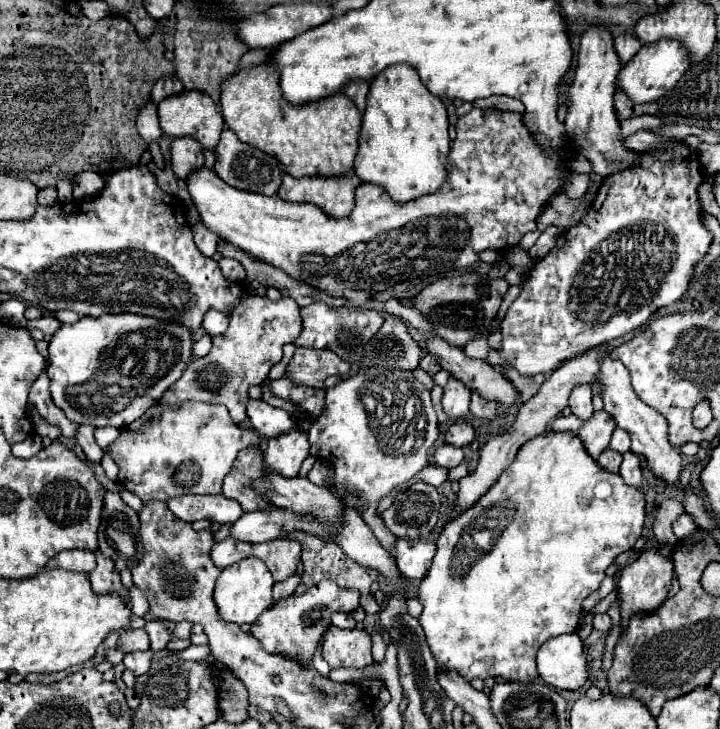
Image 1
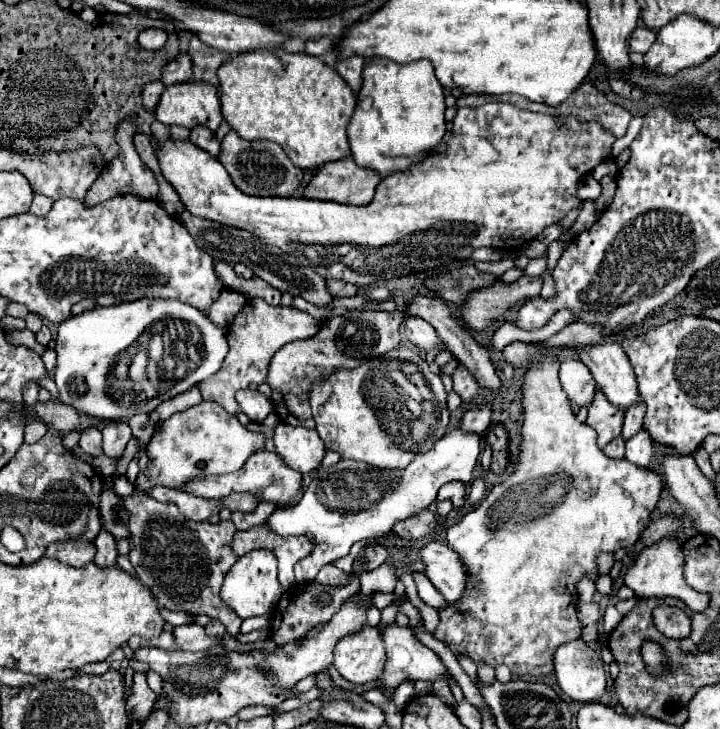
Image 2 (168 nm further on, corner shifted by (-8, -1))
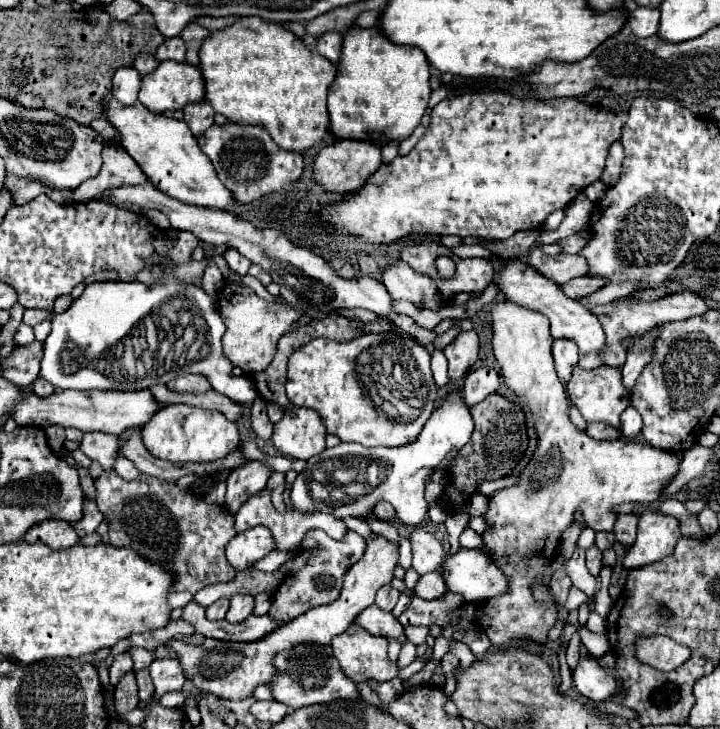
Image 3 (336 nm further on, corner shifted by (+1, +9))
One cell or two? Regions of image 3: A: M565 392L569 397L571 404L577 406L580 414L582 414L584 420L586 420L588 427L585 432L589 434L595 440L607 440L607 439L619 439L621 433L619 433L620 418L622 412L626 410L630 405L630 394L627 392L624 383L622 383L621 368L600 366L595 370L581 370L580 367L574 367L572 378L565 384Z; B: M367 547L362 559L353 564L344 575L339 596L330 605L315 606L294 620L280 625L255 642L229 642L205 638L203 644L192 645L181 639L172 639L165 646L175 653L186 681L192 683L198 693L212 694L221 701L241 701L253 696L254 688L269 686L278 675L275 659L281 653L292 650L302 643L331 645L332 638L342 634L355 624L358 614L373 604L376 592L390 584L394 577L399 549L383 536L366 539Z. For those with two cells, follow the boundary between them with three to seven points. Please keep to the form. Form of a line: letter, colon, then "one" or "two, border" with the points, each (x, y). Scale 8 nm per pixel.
A: two, border (588, 425), (593, 422), (602, 421), (618, 429)
B: one

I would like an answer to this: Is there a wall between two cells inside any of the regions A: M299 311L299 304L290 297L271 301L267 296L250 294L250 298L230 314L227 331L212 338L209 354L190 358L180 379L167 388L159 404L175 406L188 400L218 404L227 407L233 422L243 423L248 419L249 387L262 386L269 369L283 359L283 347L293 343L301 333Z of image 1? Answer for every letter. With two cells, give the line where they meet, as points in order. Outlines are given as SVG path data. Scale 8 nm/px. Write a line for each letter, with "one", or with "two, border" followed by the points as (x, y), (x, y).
A: one

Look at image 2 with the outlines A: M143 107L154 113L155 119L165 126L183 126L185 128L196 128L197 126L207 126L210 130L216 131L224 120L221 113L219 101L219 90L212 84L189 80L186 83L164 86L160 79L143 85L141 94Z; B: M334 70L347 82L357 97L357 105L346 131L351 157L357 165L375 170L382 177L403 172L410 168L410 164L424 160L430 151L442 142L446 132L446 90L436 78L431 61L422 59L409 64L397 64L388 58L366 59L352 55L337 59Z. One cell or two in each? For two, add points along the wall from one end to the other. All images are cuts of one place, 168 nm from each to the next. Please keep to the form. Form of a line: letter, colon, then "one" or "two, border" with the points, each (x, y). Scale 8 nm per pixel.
A: two, border (165, 86), (156, 101), (153, 109), (154, 112)
B: two, border (366, 59), (361, 71), (362, 82), (358, 93)

